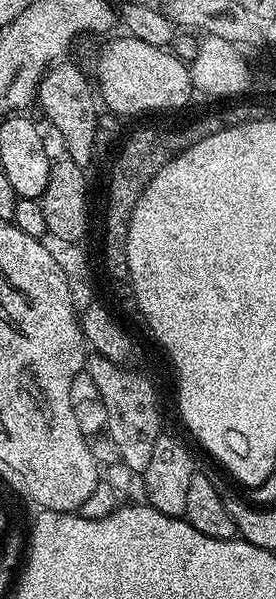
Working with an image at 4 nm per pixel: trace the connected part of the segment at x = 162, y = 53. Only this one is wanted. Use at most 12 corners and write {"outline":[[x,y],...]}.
{"outline":[[128,33],[101,51],[95,87],[118,117],[195,95],[172,50]]}

